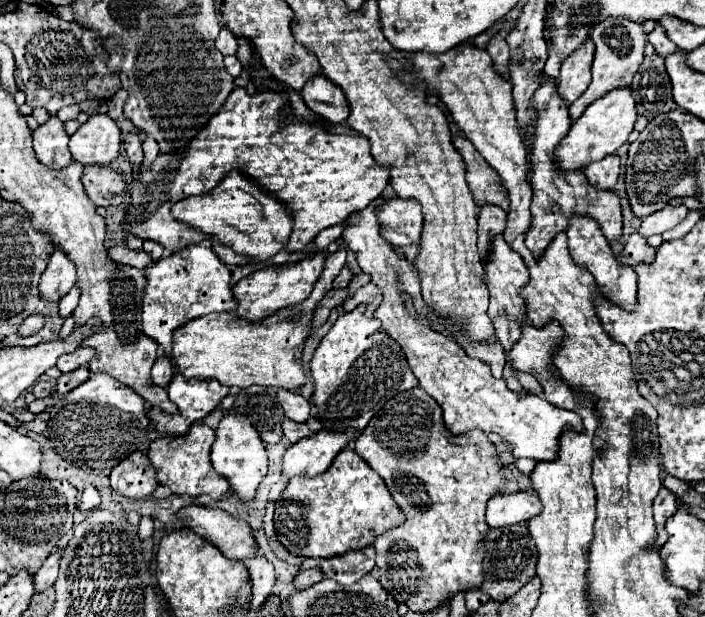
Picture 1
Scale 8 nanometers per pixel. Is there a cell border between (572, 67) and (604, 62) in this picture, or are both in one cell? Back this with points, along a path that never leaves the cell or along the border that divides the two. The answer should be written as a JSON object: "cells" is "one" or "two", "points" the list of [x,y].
{"cells":"two","points":[[568,105],[573,104],[577,98],[581,97],[581,94],[587,90],[592,80],[591,68],[594,60],[595,45],[593,41],[589,40]]}

